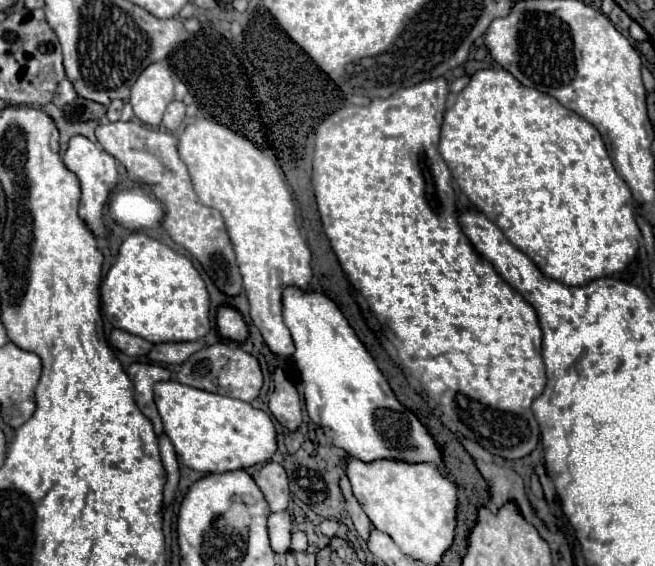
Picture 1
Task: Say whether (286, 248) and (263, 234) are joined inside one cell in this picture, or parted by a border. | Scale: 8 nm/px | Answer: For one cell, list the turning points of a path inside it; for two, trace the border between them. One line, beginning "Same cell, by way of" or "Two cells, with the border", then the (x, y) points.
Same cell, by way of (276, 237)

